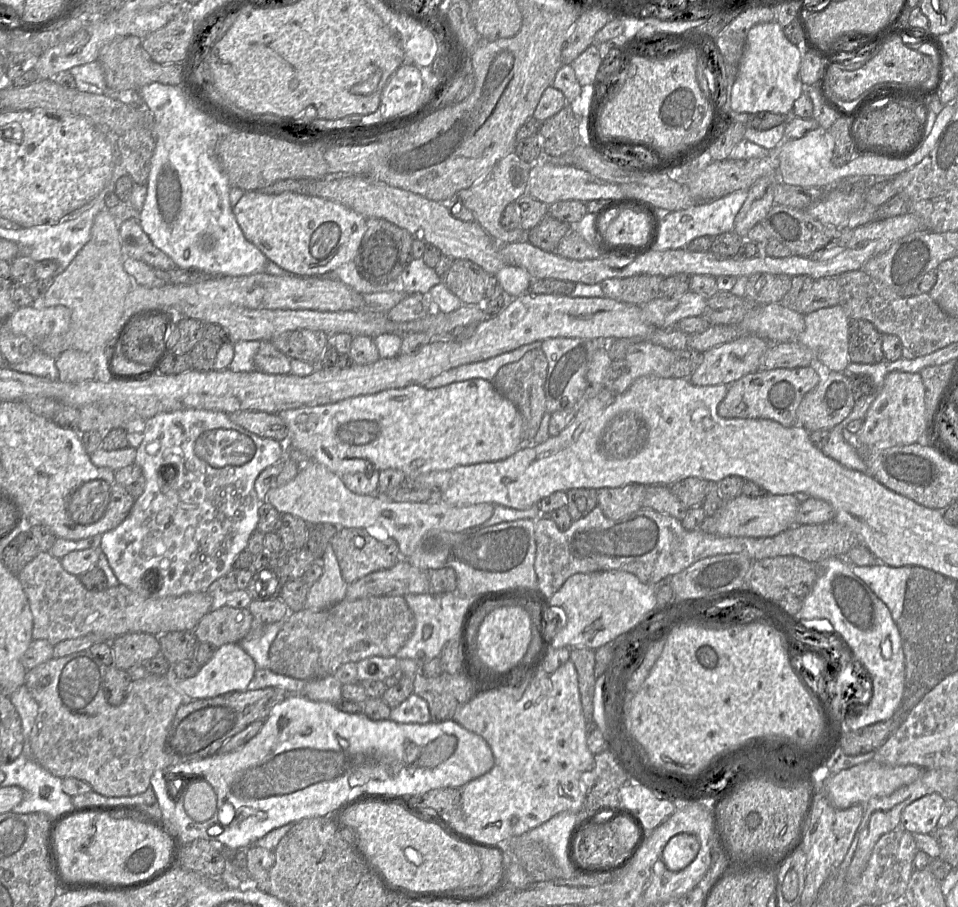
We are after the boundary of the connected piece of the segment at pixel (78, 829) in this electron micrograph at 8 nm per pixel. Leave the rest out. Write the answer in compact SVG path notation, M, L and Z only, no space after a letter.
M82 813L65 819L54 830L57 867L63 882L71 887L88 885L125 886L155 876L166 865L170 839L157 828L130 819L115 819L106 813Z

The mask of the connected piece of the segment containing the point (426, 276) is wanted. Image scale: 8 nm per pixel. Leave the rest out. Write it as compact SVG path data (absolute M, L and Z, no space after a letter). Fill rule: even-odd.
M411 258L401 273L398 290L405 291L408 295L428 295L430 289L439 283L442 283L441 277L422 258Z

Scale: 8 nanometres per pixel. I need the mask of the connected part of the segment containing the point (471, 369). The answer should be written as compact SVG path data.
M536 341L480 362L459 365L425 382L423 387L439 388L470 379L484 379L492 383L493 378L502 366L518 361L530 350L541 349L541 343L542 341Z

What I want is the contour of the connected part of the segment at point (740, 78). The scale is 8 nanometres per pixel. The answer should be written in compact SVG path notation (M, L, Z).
M777 22L758 23L750 28L738 73L731 89L731 109L735 112L773 112L791 116L794 102L805 92L799 78L800 48L792 44Z

